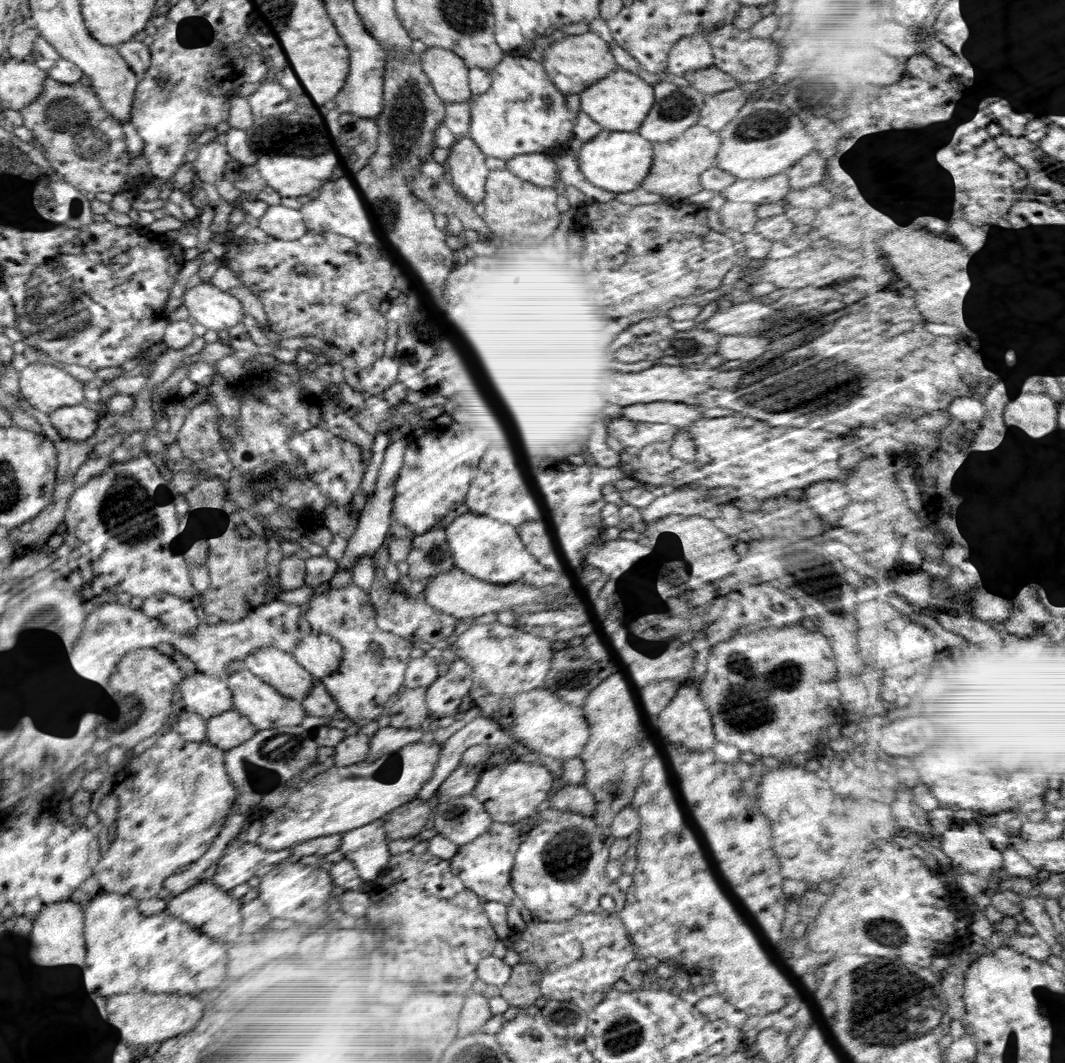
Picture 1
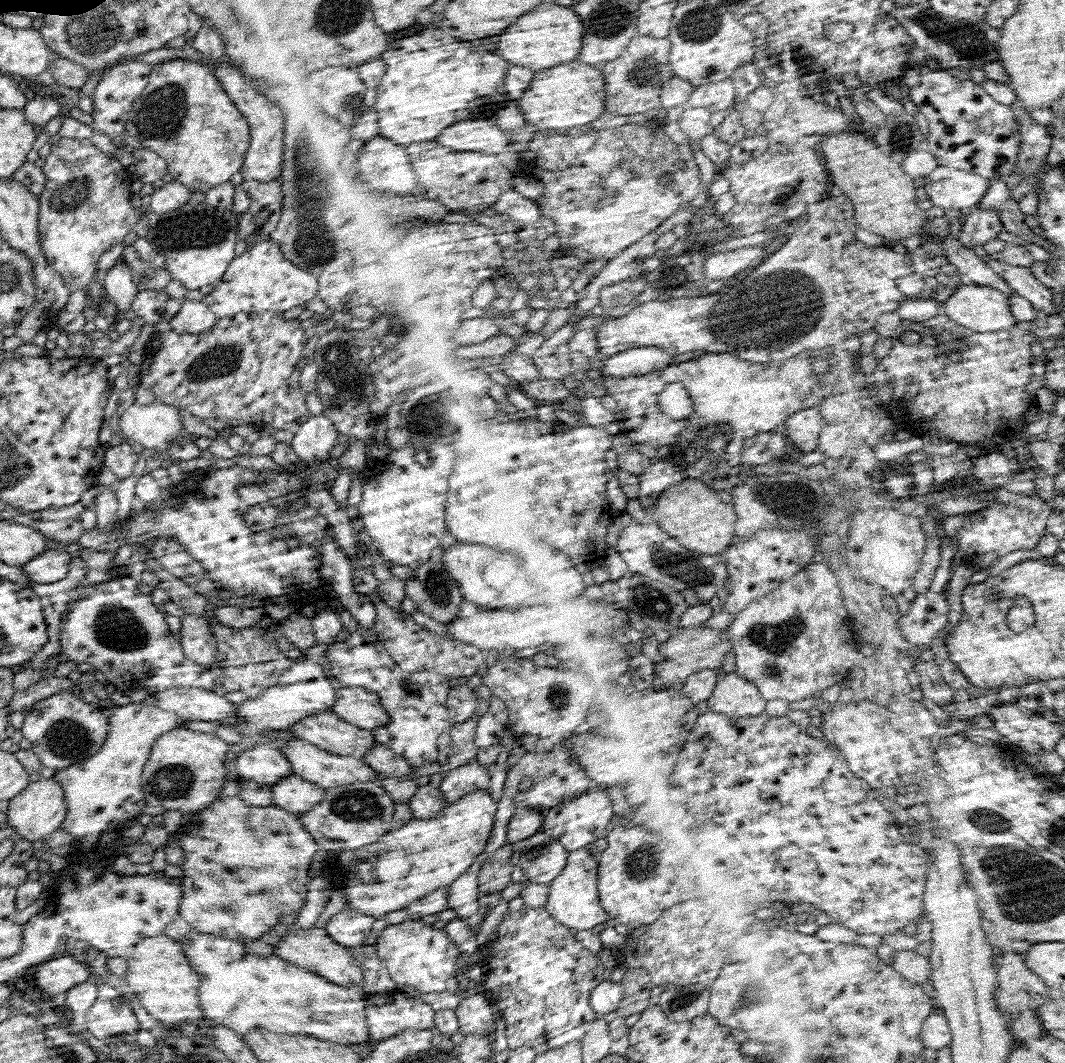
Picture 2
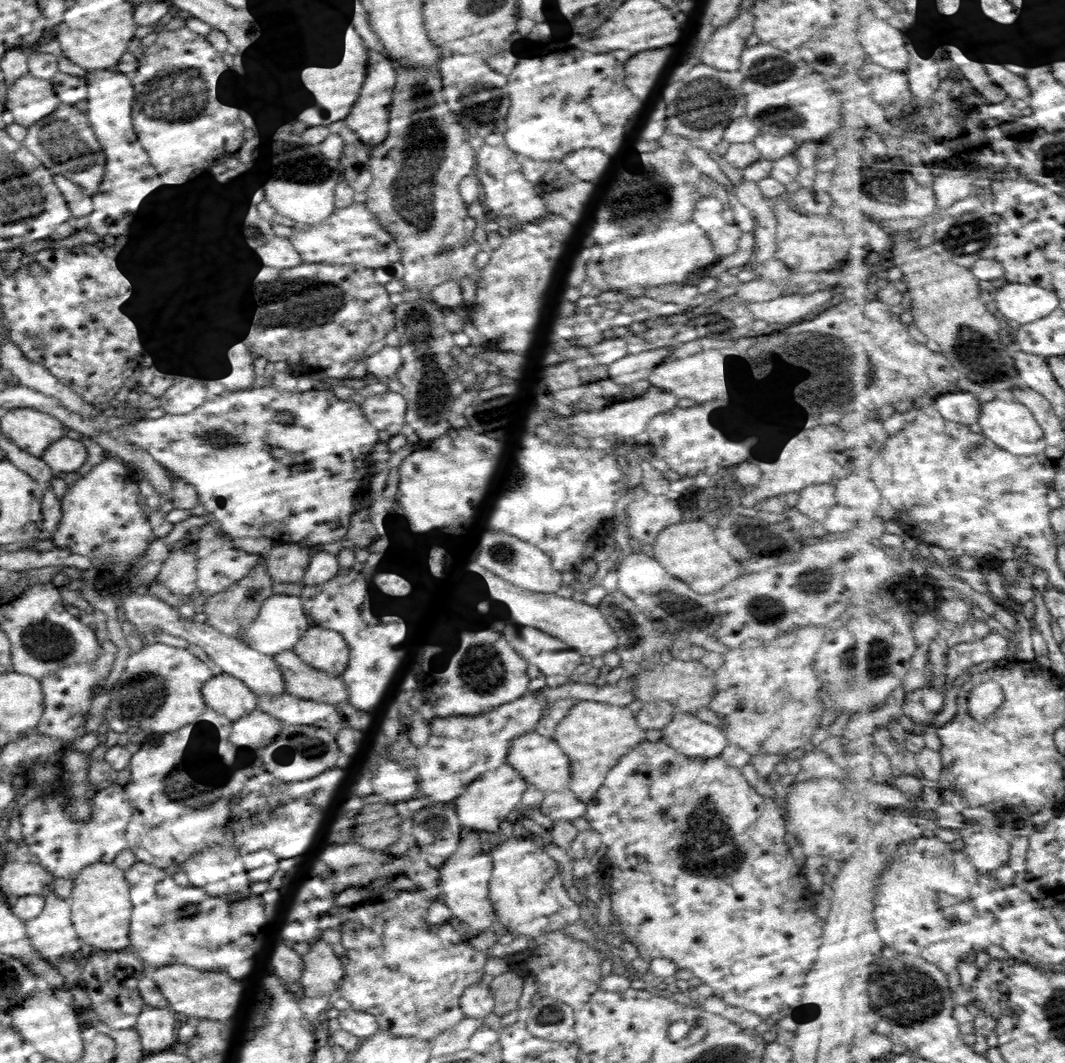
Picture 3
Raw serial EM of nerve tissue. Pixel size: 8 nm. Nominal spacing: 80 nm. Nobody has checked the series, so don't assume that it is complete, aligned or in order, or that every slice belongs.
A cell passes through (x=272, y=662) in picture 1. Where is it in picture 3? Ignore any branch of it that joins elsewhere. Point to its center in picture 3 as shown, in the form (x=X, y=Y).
(x=301, y=679)

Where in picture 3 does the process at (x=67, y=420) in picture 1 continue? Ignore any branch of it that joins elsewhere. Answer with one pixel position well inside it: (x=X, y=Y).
(x=67, y=455)

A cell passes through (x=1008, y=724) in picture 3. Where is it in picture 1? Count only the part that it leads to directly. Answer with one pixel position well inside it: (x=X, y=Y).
(x=963, y=771)

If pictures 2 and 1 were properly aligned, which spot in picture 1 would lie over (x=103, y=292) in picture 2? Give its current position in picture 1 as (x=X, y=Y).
(x=195, y=178)

